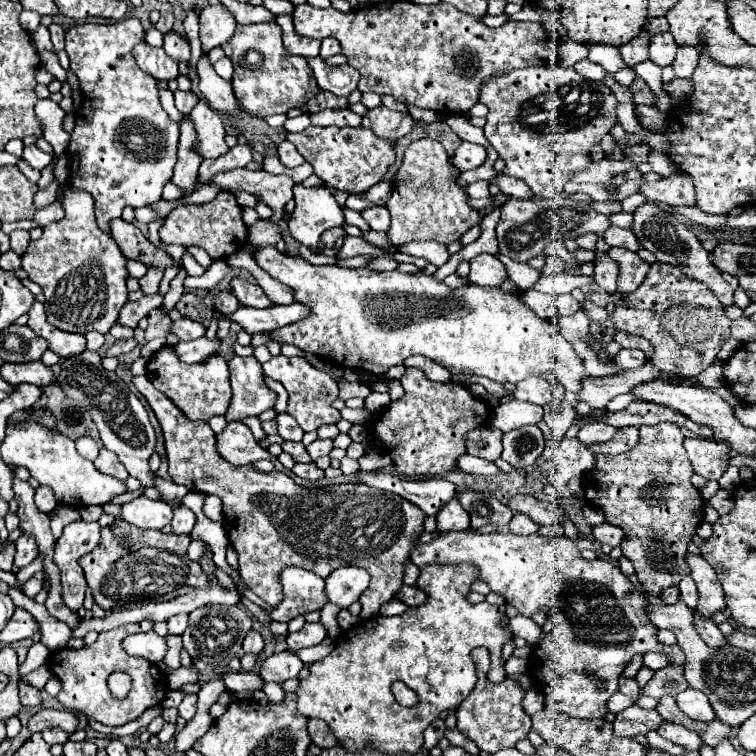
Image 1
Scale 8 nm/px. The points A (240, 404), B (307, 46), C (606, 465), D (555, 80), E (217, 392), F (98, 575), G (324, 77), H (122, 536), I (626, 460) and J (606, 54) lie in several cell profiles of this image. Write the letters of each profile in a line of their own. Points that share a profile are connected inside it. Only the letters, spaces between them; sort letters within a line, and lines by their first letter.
A
B
C I
D
E
F H
G
J

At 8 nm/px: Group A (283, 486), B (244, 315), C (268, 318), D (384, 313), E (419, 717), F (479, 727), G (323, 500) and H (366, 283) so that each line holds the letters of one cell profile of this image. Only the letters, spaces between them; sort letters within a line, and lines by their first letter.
A G
B C
D H
E
F

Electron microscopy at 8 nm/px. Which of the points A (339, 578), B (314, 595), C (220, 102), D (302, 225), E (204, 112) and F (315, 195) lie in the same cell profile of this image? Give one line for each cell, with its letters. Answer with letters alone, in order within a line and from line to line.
A
B
C
D F
E

